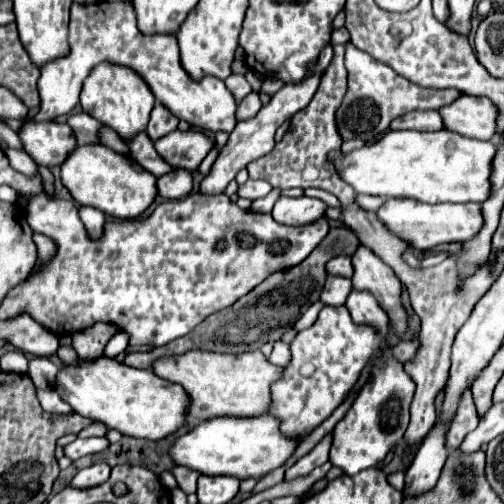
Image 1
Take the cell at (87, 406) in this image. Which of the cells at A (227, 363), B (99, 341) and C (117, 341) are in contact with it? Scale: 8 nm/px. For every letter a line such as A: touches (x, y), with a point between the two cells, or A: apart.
A: touches (177, 384)
B: touches (92, 359)
C: touches (108, 356)

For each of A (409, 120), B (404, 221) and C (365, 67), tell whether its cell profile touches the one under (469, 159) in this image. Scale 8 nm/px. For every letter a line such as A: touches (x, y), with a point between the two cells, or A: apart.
A: touches (417, 130)
B: touches (434, 203)
C: touches (377, 137)

